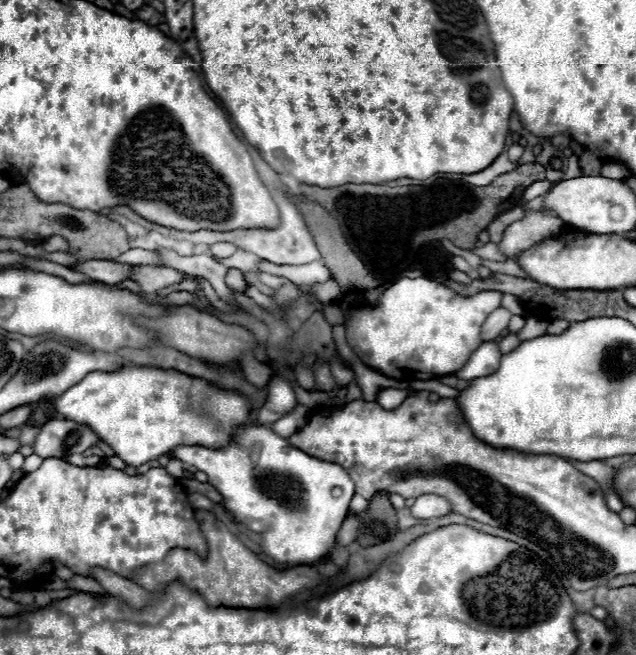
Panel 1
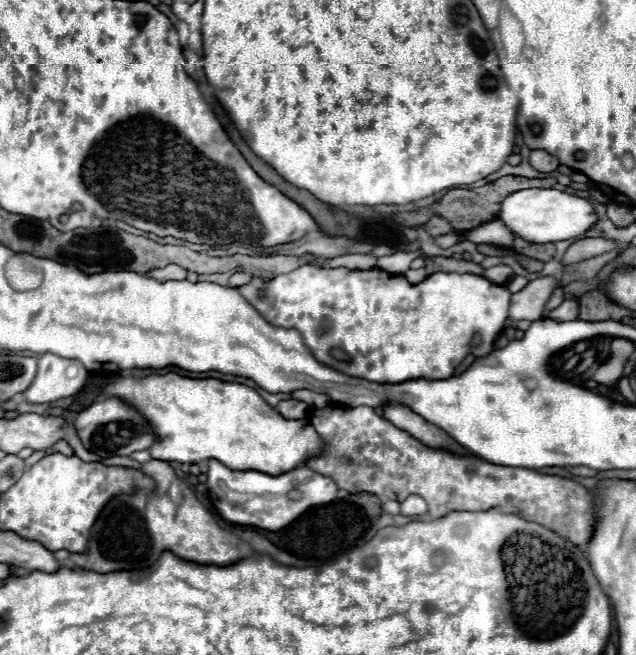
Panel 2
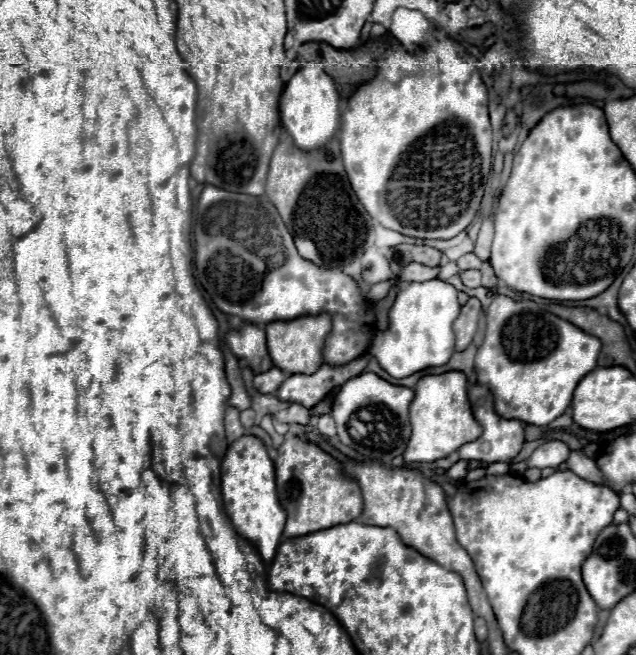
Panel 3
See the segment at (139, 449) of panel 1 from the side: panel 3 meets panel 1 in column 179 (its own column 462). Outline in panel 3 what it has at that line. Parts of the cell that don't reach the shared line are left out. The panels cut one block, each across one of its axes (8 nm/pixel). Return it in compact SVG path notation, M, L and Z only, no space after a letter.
M460 370L422 376L416 384L416 396L410 404L412 436L404 452L406 464L436 462L456 452L462 444L476 440L482 434L482 426L476 422L468 400L468 378Z

